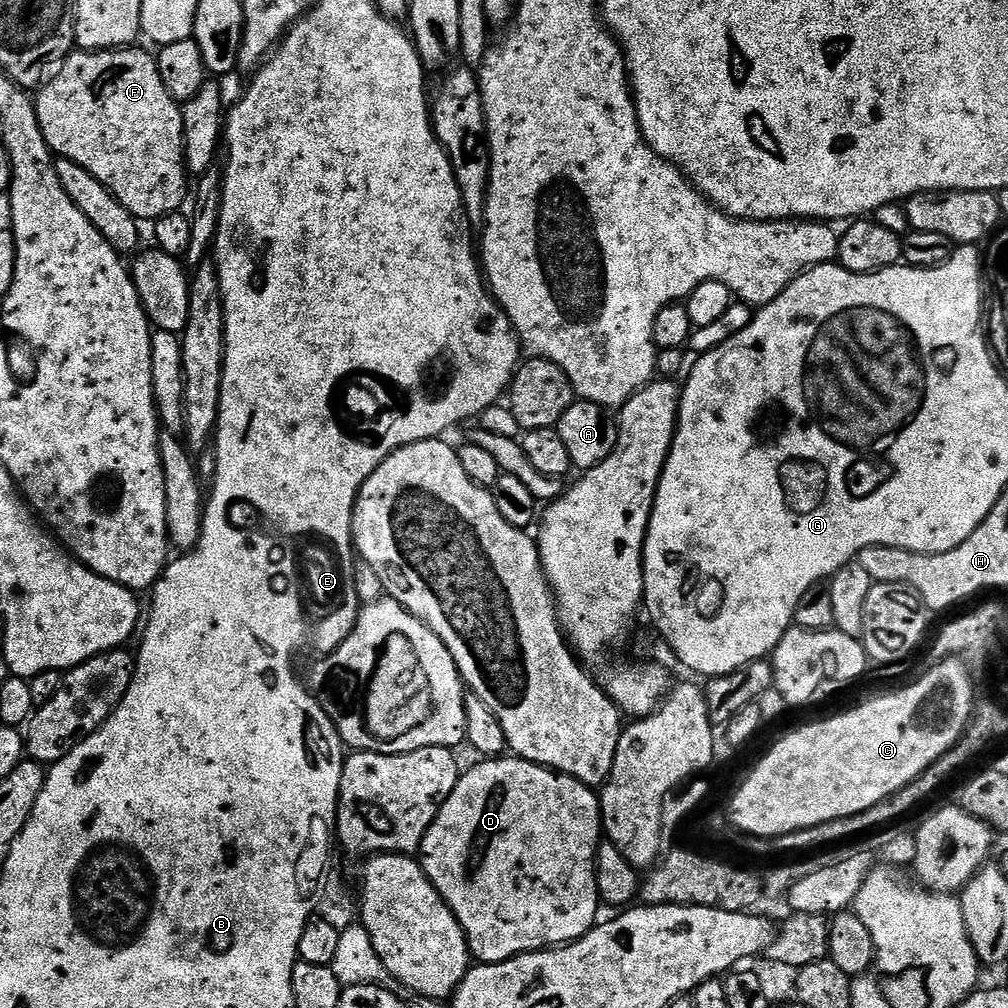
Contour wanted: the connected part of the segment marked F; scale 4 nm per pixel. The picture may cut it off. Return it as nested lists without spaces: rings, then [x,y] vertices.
[[[125,46],[103,52],[73,51],[72,55],[64,61],[59,71],[35,93],[34,103],[40,129],[53,153],[57,157],[65,156],[63,158],[65,161],[76,163],[88,169],[90,175],[98,178],[98,182],[102,182],[102,186],[106,186],[106,190],[110,190],[114,194],[114,198],[118,198],[118,202],[122,202],[122,206],[126,206],[128,213],[135,216],[137,221],[145,222],[144,220],[149,220],[149,222],[155,222],[160,217],[171,212],[181,211],[185,207],[183,205],[184,195],[188,192],[190,173],[186,167],[184,157],[184,114],[181,105],[166,90],[166,86],[162,82],[162,74],[156,65],[156,56],[153,53],[143,52],[140,46]]]

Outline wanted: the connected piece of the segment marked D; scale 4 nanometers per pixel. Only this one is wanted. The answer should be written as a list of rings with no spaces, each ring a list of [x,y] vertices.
[[[484,758],[480,763],[473,764],[469,772],[463,773],[460,780],[454,786],[454,790],[446,798],[444,805],[440,807],[440,812],[434,818],[434,822],[429,826],[424,840],[420,843],[420,850],[418,859],[424,866],[424,873],[430,878],[432,885],[438,890],[438,894],[443,900],[448,903],[448,909],[456,916],[457,922],[462,926],[465,936],[468,938],[469,953],[481,964],[500,964],[504,960],[512,960],[516,956],[520,956],[523,952],[543,952],[549,948],[571,944],[573,940],[581,940],[590,929],[595,928],[598,923],[600,908],[602,909],[602,901],[600,898],[600,891],[596,885],[596,852],[602,843],[602,821],[600,819],[600,797],[589,785],[584,784],[581,780],[574,779],[573,776],[565,776],[553,769],[544,768],[540,764],[532,764],[528,760],[521,760],[519,758]]]

